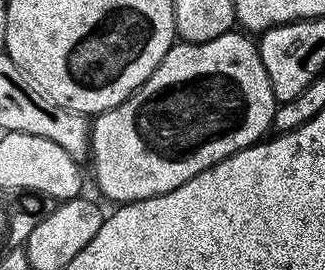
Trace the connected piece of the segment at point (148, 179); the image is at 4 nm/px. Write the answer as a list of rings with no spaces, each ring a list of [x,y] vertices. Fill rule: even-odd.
[[[237,31],[221,33],[203,43],[172,44],[159,64],[157,75],[149,77],[125,102],[94,117],[89,160],[95,163],[95,184],[101,195],[116,200],[114,203],[119,206],[131,204],[134,200],[164,196],[177,190],[177,186],[185,186],[185,182],[234,152],[258,144],[272,131],[277,101],[269,74],[265,74],[256,41]],[[131,139],[151,143],[152,152],[147,160],[127,160],[127,140]]]

